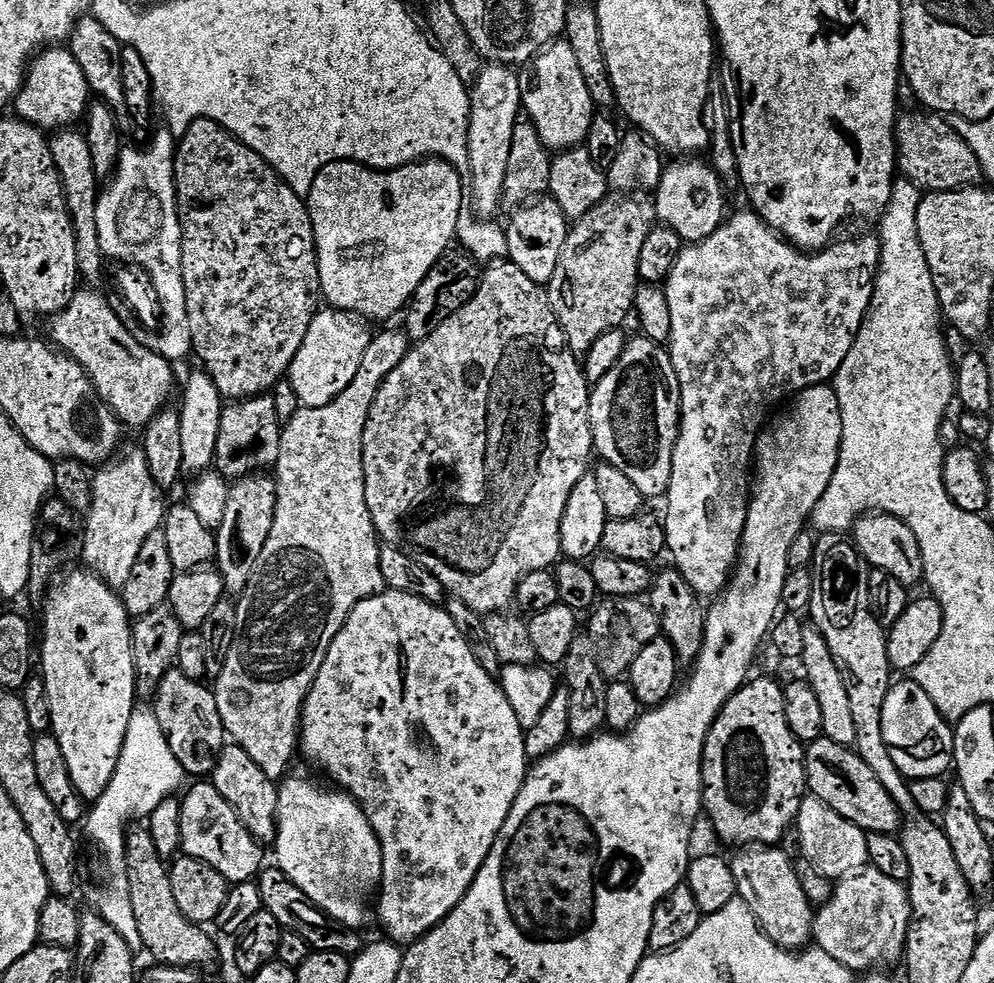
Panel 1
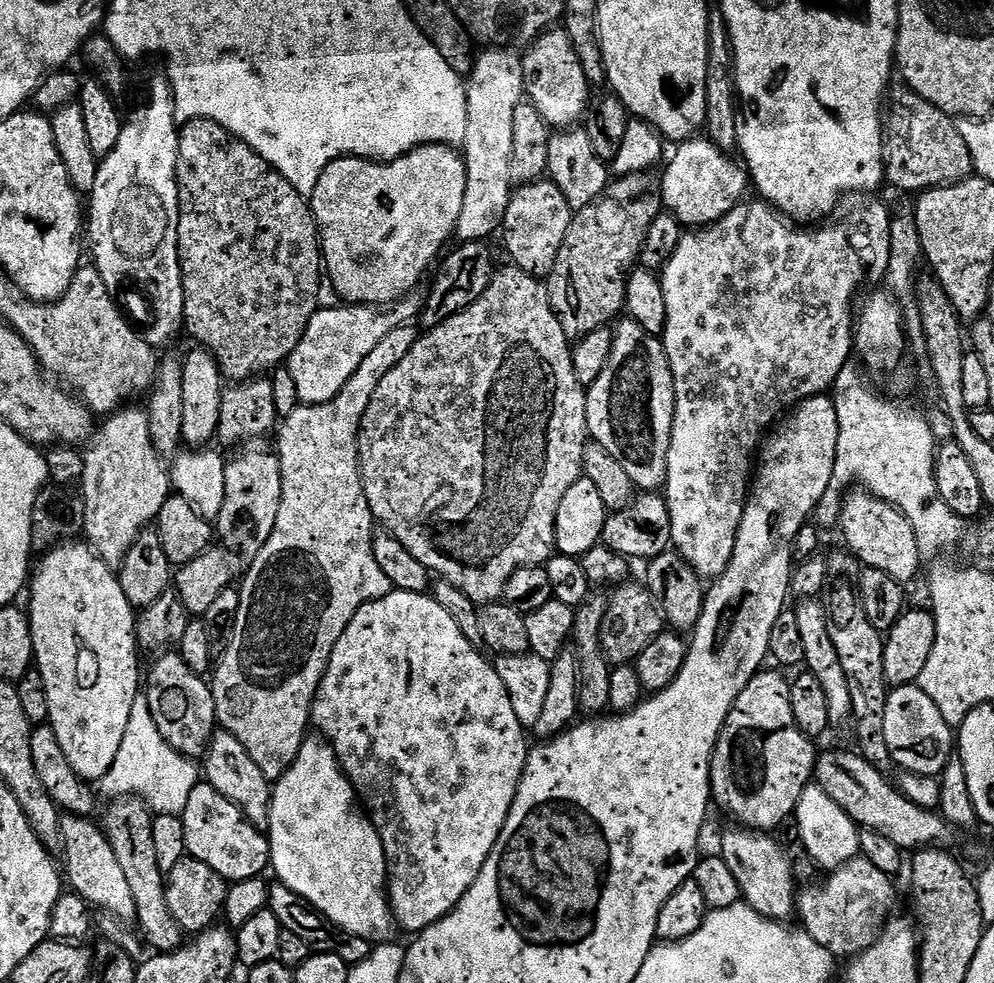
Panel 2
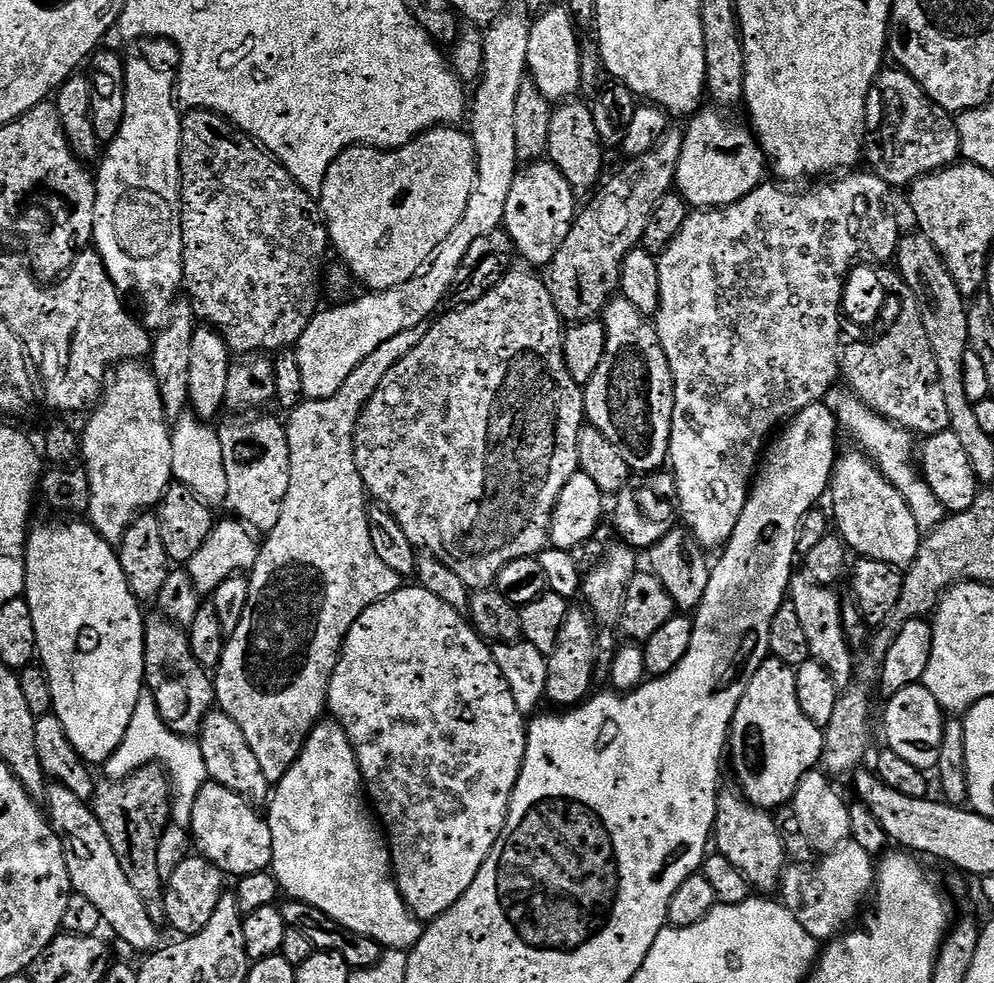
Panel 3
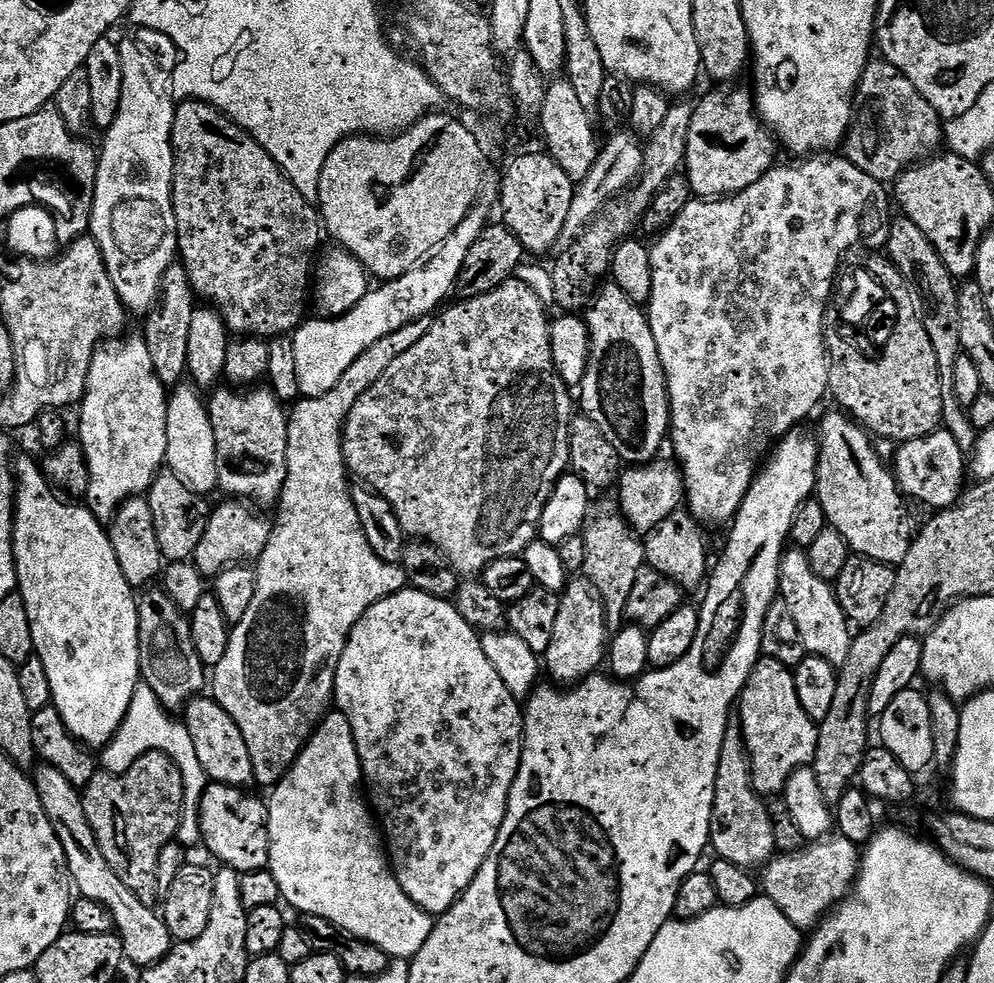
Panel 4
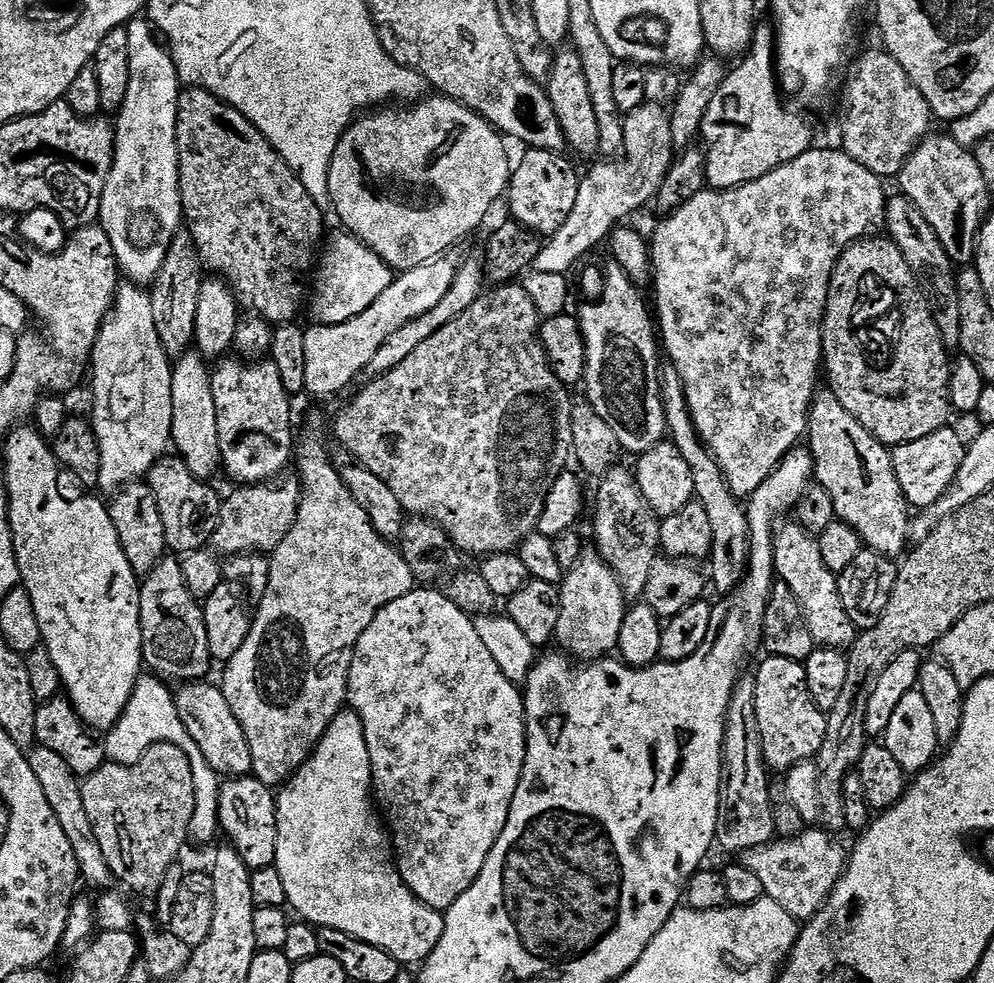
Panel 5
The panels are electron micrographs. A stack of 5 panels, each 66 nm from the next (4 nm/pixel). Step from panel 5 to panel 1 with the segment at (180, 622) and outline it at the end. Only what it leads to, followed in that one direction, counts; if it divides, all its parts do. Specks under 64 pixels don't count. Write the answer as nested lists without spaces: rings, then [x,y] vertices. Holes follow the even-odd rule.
[[[173,670],[164,675],[154,697],[154,711],[166,738],[170,742],[170,750],[174,750],[174,758],[178,758],[182,770],[189,777],[196,776],[192,778],[211,777],[220,757],[220,751],[226,747],[226,733],[222,718],[218,714],[216,694],[209,685],[208,688],[206,685],[207,683],[191,680],[186,678],[186,674]]]

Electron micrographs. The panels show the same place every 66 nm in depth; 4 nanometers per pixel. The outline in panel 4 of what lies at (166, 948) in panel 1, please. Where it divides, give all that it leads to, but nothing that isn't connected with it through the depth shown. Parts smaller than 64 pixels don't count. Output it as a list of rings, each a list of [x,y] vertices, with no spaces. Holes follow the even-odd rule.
[[[148,752],[142,758],[138,758],[138,762],[134,762],[134,766],[130,766],[130,770],[125,772],[110,772],[107,770],[101,771],[88,783],[88,787],[83,789],[84,809],[86,810],[86,818],[90,822],[90,826],[94,830],[94,834],[100,843],[102,854],[106,854],[106,862],[110,862],[110,866],[118,874],[118,878],[122,878],[122,882],[126,882],[126,886],[134,895],[143,897],[144,892],[157,891],[160,888],[160,883],[156,875],[158,874],[158,854],[162,854],[162,850],[167,844],[173,843],[177,839],[176,832],[181,831],[180,817],[184,814],[184,805],[186,797],[184,795],[184,778],[180,772],[180,766],[176,761],[165,752]]]

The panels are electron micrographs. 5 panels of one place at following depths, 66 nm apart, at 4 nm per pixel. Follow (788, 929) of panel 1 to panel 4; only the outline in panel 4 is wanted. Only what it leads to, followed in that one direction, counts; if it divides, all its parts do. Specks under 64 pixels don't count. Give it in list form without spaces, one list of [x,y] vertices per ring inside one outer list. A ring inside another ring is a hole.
[[[736,722],[729,723],[722,742],[710,848],[713,853],[716,851],[719,859],[729,860],[749,870],[763,869],[778,852],[772,815],[768,813],[765,797],[752,784],[752,767],[748,761],[748,748],[744,744],[744,730]]]

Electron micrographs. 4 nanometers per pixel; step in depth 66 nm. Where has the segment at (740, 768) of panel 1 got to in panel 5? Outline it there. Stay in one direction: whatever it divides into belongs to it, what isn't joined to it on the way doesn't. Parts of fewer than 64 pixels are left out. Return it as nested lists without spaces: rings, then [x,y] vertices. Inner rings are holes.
[[[771,654],[763,658],[765,660],[761,662],[760,669],[754,672],[754,710],[758,718],[760,749],[765,765],[773,773],[787,774],[793,766],[815,758],[822,750],[828,717],[810,698],[810,690],[806,686],[806,670],[801,661]]]

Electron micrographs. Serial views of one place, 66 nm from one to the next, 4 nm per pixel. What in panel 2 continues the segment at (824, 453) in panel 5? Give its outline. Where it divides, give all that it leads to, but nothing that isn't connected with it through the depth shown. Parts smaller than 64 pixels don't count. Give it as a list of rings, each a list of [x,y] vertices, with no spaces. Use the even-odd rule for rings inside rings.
[[[867,490],[849,491],[844,498],[844,507],[840,509],[838,528],[844,531],[847,551],[864,568],[882,570],[882,574],[890,574],[890,578],[905,586],[911,585],[911,580],[919,574],[922,557],[918,550],[918,538],[908,519],[893,504],[887,504]]]

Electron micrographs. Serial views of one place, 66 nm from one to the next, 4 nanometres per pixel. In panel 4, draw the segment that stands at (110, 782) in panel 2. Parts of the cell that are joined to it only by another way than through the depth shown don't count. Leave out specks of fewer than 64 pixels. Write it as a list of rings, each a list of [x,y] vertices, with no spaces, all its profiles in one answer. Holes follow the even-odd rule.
[[[147,682],[137,684],[134,698],[130,702],[130,710],[122,722],[120,729],[112,735],[112,741],[104,745],[99,753],[98,760],[107,771],[125,772],[138,762],[148,752],[165,752],[180,766],[184,778],[184,795],[187,803],[184,805],[184,814],[180,817],[180,827],[188,831],[189,845],[201,843],[200,835],[200,806],[199,802],[204,796],[204,789],[210,781],[208,775],[202,770],[202,762],[198,762],[198,754],[194,750],[194,738],[190,738],[188,727],[179,719],[171,720],[169,709],[160,701],[159,694]]]

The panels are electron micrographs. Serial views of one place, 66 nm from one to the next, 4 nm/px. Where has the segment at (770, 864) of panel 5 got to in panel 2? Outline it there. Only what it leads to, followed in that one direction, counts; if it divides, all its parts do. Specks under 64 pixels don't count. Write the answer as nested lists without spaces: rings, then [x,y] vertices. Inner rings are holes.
[[[863,858],[851,860],[841,868],[829,871],[827,876],[828,880],[822,881],[823,879],[821,879],[819,882],[809,883],[805,887],[808,889],[805,892],[803,889],[799,893],[796,912],[798,917],[800,916],[801,922],[804,923],[801,924],[803,931],[808,932],[810,938],[814,938],[814,942],[818,942],[818,946],[822,946],[836,958],[841,958],[840,956],[855,958],[879,940],[885,924],[893,915],[892,907],[896,904],[896,892],[892,889],[893,877],[882,874],[882,870],[878,870],[878,866],[873,866],[869,860]]]

